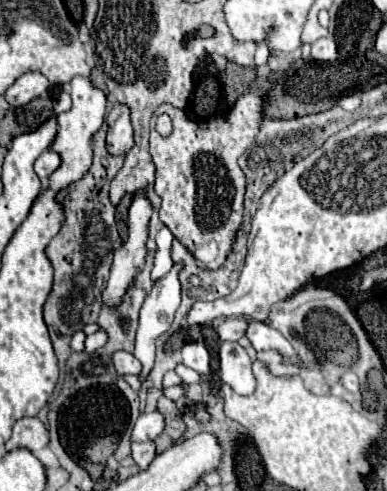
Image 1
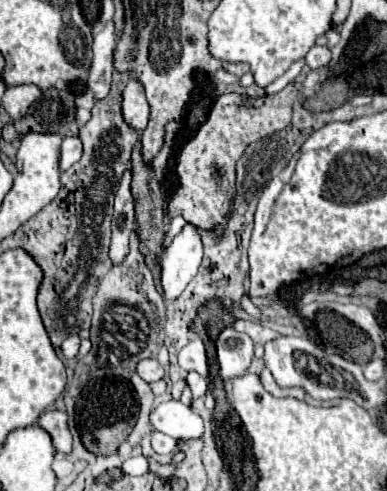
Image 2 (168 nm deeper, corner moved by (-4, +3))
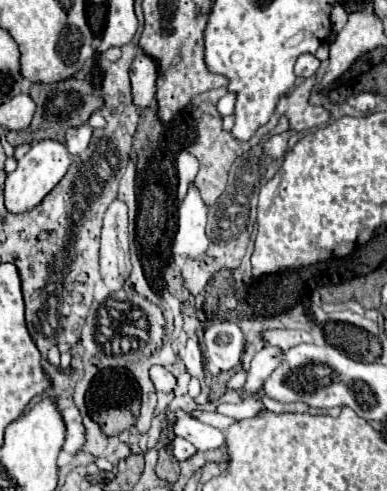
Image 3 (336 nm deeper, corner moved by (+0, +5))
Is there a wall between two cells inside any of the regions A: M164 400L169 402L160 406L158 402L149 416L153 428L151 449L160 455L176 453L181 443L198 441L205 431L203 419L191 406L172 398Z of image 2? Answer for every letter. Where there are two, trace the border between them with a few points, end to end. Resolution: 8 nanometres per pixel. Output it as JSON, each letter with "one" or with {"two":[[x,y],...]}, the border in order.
{"A":{"two":[[153,431],[161,431],[174,437],[180,443]]}}

